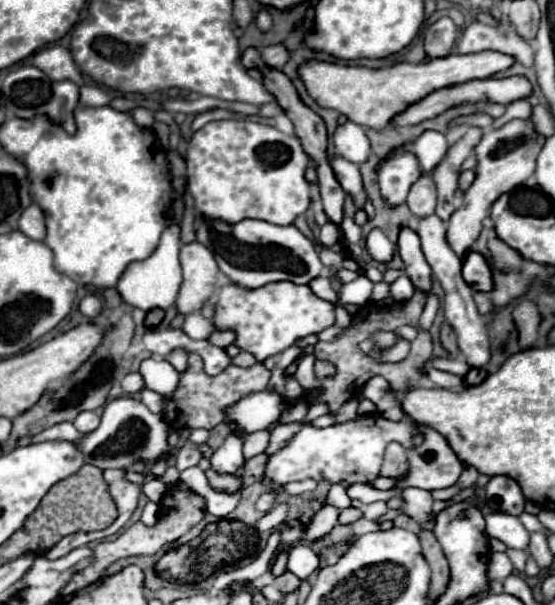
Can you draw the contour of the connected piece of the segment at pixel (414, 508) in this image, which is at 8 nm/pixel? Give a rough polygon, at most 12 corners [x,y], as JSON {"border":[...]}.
{"border":[[410,488],[402,492],[402,512],[434,526],[432,496],[426,490]]}

